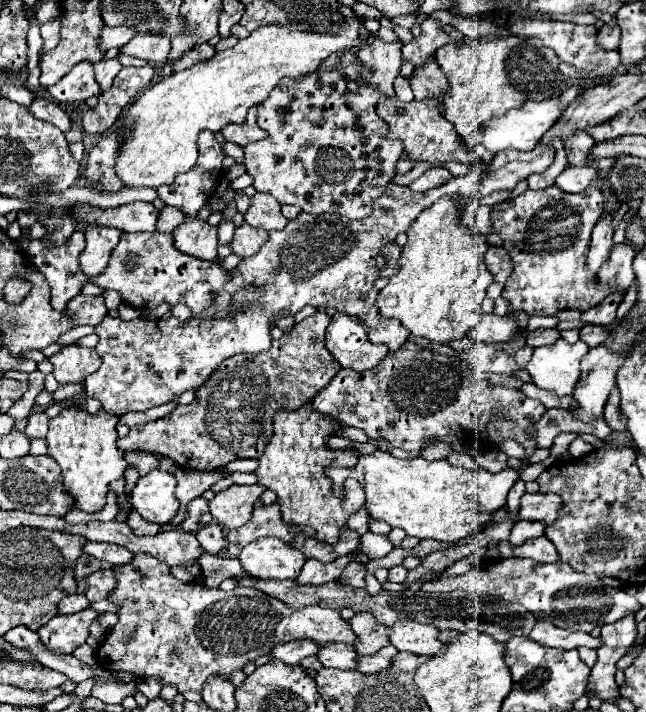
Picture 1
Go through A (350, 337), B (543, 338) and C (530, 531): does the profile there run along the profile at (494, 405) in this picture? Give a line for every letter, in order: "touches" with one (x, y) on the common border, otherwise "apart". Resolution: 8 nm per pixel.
A: touches (367, 369)
B: apart
C: apart

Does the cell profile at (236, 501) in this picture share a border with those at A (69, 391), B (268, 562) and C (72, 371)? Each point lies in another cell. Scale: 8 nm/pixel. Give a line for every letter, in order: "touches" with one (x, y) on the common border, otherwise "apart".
A: apart
B: apart
C: apart

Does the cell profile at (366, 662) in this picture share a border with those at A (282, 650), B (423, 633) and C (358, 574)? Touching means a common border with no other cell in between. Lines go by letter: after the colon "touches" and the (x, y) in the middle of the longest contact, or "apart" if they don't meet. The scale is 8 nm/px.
A: apart
B: touches (394, 646)
C: apart

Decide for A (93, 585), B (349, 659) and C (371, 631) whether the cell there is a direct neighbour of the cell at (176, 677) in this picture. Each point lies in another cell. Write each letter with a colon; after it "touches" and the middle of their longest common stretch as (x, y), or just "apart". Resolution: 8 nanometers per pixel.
A: touches (115, 582)
B: touches (338, 641)
C: touches (354, 633)

